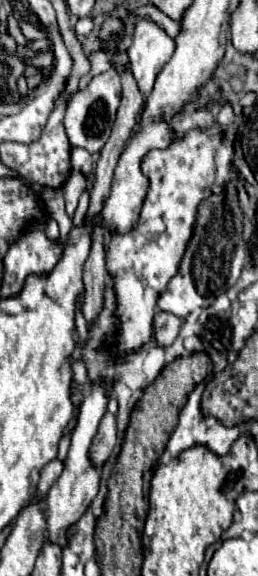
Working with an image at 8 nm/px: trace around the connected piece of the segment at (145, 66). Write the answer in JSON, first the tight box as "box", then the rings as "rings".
{"box":[129,20,173,94],"rings":[[[139,20],[133,34],[133,46],[129,48],[129,62],[135,80],[139,82],[139,90],[147,94],[155,82],[155,74],[165,66],[171,58],[173,38],[153,20]]]}

